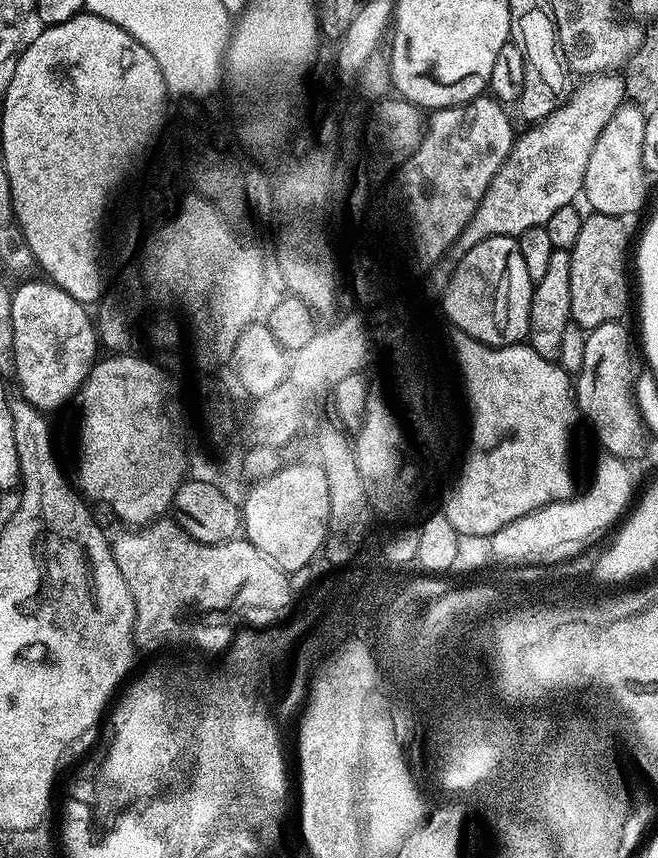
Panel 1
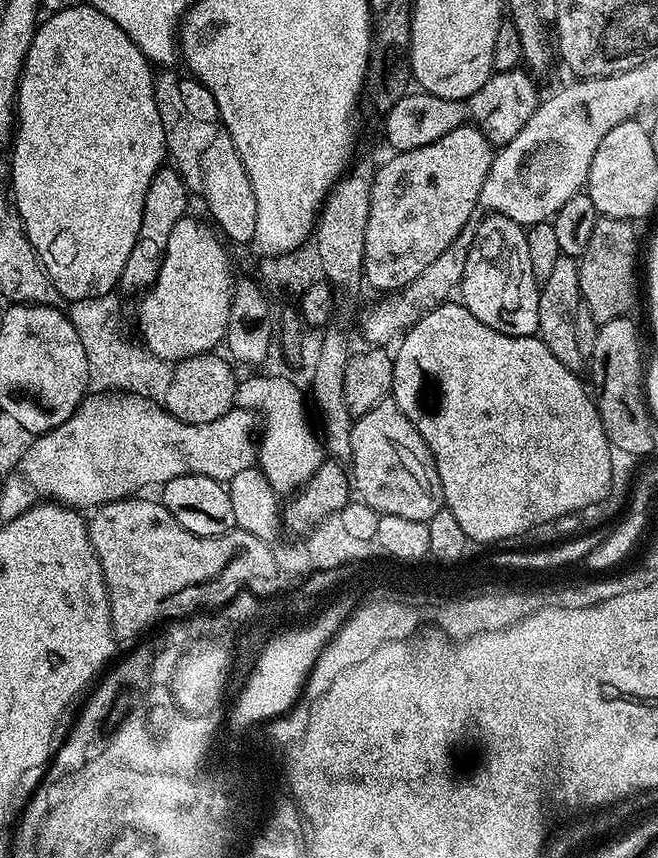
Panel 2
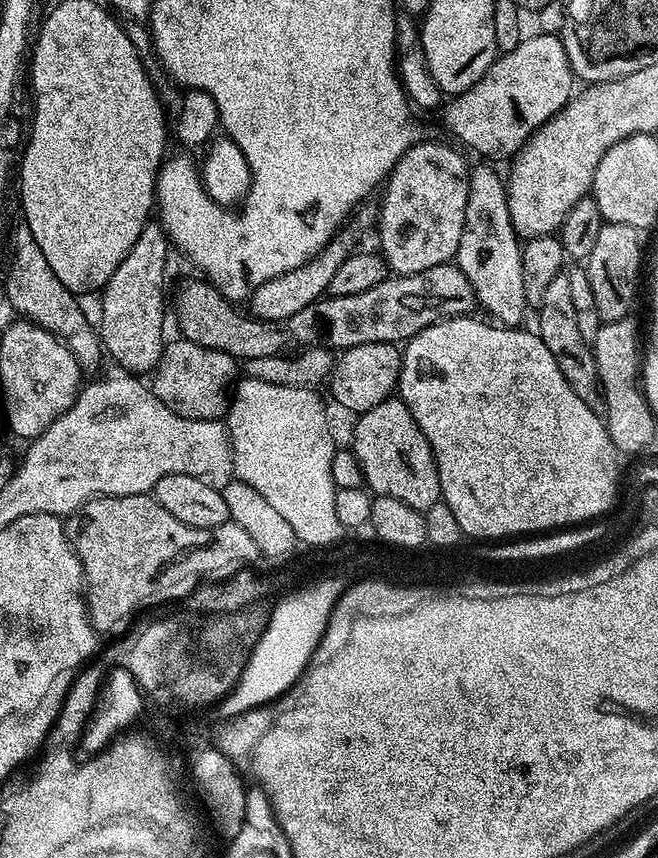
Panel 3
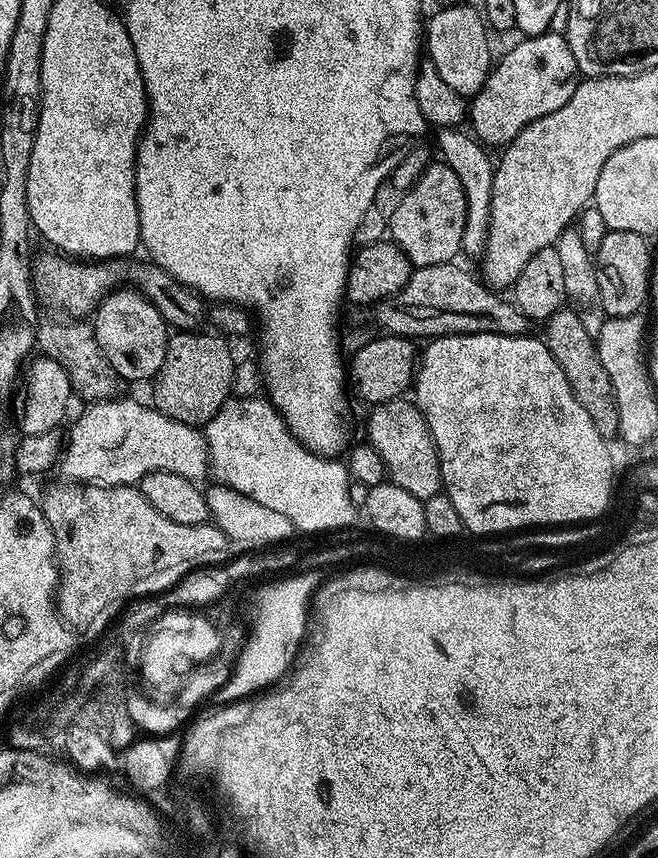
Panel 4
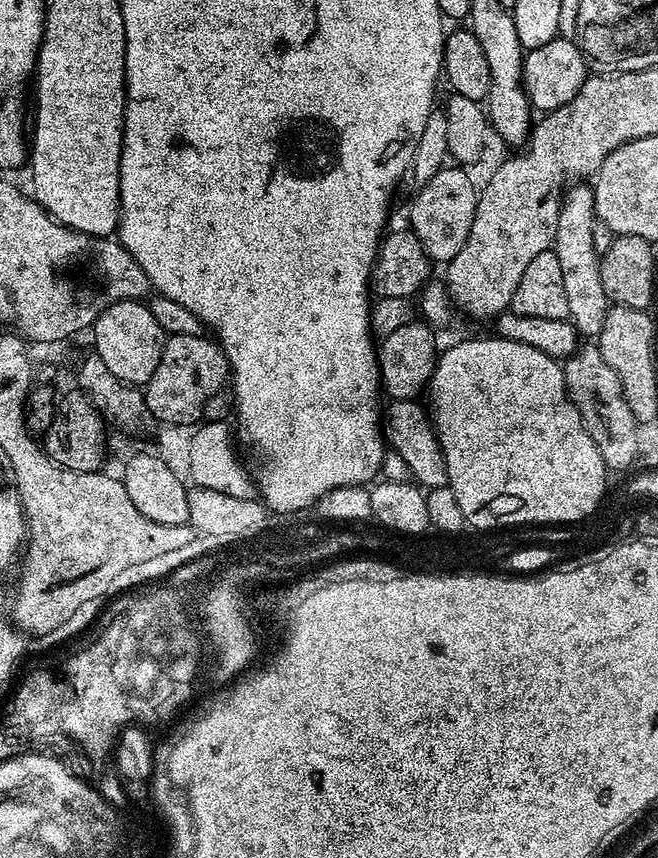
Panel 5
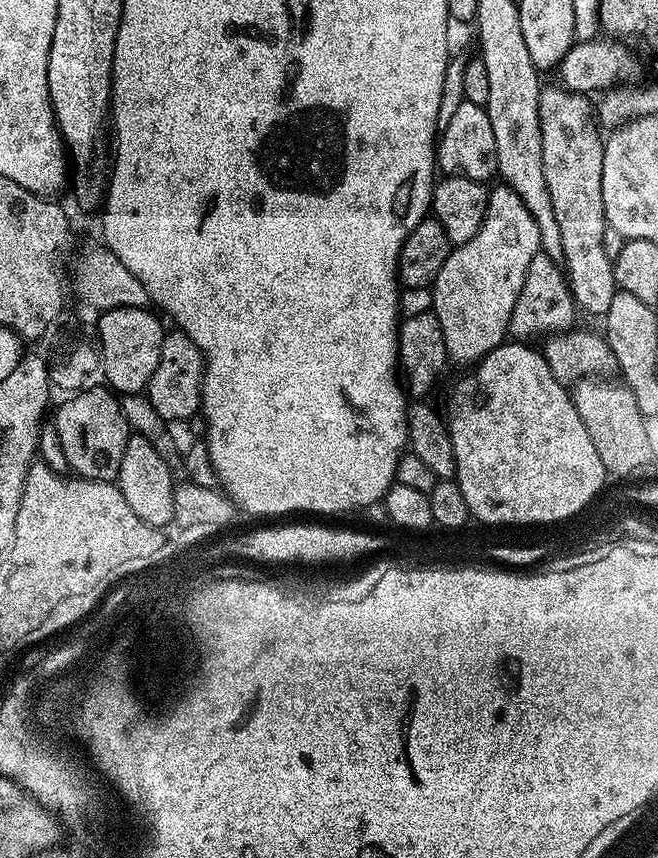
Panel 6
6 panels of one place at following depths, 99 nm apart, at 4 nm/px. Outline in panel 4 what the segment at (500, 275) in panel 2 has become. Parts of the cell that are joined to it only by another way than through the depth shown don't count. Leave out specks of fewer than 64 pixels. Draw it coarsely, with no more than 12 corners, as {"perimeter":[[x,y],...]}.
{"perimeter":[[439,127],[437,153],[466,194],[462,250],[488,236],[495,165],[471,133]]}

